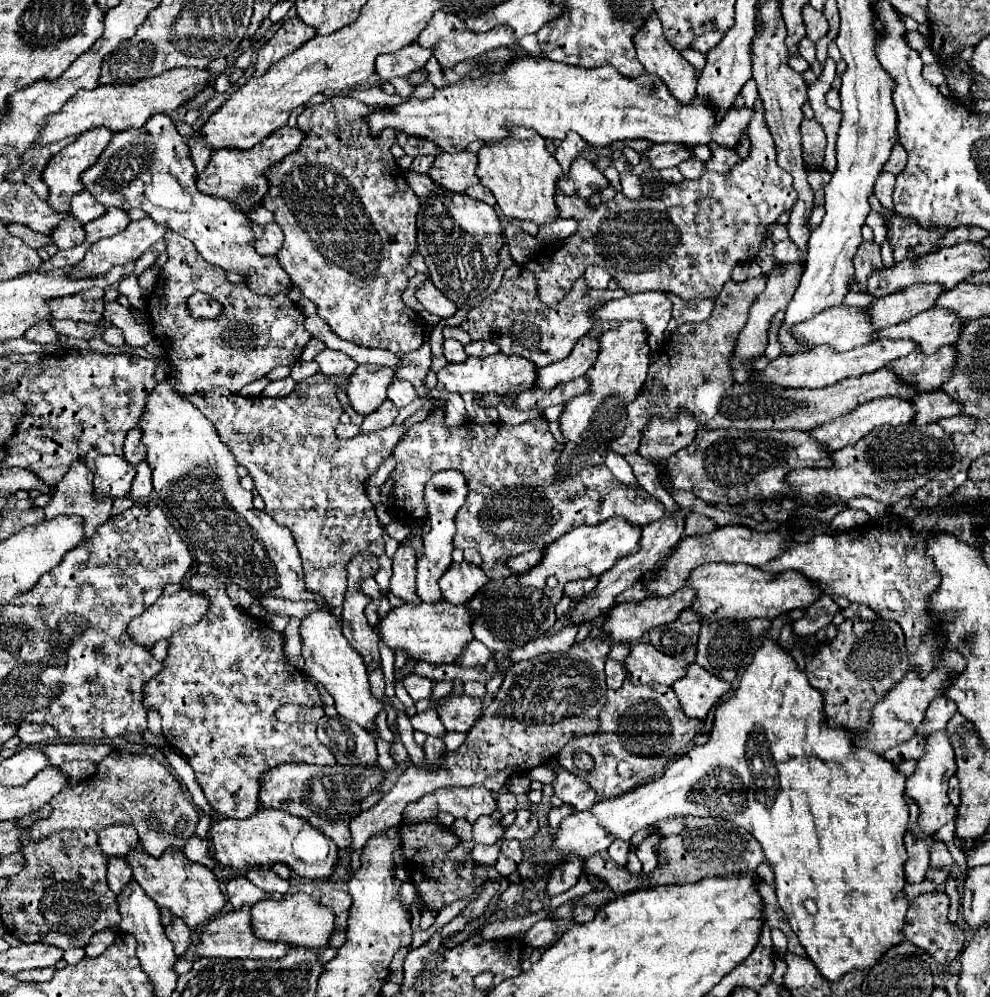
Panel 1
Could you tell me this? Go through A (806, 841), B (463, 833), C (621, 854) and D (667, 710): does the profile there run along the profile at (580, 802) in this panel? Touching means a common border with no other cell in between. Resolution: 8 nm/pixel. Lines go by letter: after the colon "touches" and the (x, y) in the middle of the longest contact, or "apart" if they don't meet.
A: touches (585, 809)
B: apart
C: apart
D: touches (581, 779)

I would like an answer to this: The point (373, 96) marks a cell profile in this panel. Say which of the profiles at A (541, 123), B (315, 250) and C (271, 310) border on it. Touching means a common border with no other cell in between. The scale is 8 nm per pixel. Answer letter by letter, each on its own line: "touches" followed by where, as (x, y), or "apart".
A: touches (400, 103)
B: touches (366, 103)
C: apart

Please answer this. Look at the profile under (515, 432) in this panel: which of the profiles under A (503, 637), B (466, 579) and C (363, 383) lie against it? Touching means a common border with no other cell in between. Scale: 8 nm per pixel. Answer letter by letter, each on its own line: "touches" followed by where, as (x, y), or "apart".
A: touches (595, 524)
B: touches (485, 572)
C: apart

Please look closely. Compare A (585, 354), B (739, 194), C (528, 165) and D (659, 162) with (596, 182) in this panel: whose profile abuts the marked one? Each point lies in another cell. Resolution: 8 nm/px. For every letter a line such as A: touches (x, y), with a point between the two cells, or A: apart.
A: apart
B: touches (572, 194)
C: touches (557, 180)
D: apart

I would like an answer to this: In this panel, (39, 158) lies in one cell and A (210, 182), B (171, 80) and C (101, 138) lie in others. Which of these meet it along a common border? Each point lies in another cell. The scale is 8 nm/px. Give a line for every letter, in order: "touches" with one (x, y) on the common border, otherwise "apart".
A: apart
B: touches (55, 141)
C: touches (47, 163)

